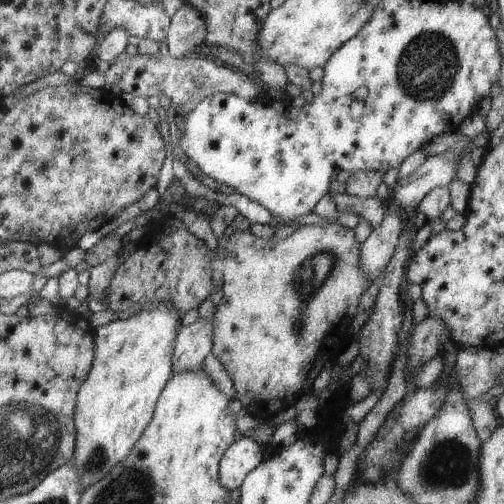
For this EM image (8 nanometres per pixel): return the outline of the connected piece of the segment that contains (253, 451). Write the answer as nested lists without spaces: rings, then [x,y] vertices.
[[[248,436],[237,438],[219,462],[220,484],[230,492],[242,484],[246,475],[264,460],[261,444]]]

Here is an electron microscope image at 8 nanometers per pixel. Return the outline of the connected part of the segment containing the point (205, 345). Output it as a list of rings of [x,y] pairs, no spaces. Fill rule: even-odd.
[[[197,319],[190,326],[182,326],[177,334],[172,355],[173,374],[199,371],[204,358],[212,352],[212,321]]]

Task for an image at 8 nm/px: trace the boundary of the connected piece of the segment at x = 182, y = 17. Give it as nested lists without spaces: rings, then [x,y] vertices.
[[[184,4],[171,17],[168,36],[165,38],[169,56],[186,57],[196,46],[204,44],[207,26],[203,16],[192,5]]]

